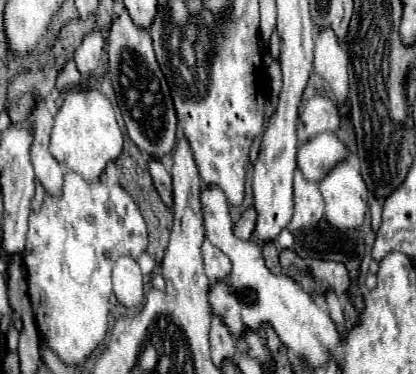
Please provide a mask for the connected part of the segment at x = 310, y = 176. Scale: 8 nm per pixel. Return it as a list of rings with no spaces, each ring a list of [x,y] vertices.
[[[322,132],[298,146],[298,170],[310,182],[320,182],[322,176],[348,156],[346,146],[332,132]]]

